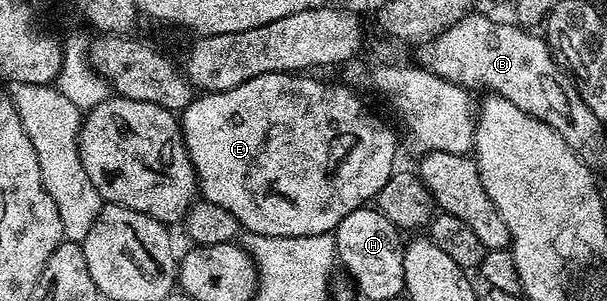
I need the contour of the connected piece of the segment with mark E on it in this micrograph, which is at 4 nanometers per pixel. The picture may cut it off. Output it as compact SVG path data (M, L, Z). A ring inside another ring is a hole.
M275 71L262 73L242 85L229 91L209 91L193 98L192 104L185 107L179 116L180 132L184 134L184 144L192 168L196 171L198 191L205 200L220 205L227 213L232 213L239 226L253 235L269 235L270 237L302 237L303 235L327 235L335 232L336 226L346 217L346 213L354 213L354 209L365 206L375 200L376 194L386 185L392 176L396 163L396 135L376 115L360 115L356 119L356 95L348 87L340 83L323 83L316 79L311 83L303 74Z

